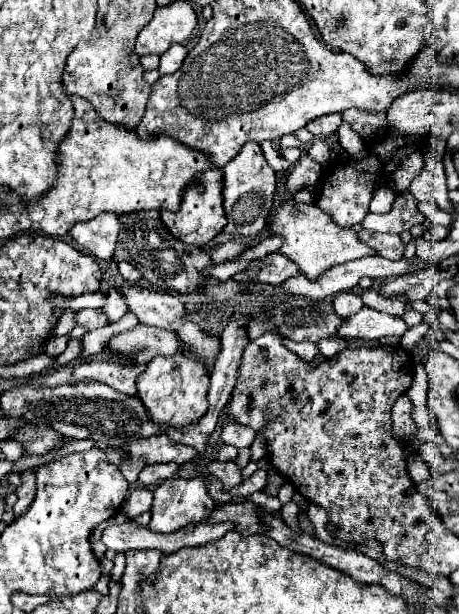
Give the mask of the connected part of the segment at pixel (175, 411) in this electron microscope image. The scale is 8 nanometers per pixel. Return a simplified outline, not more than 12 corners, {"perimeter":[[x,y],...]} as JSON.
{"perimeter":[[184,354],[156,356],[138,398],[160,426],[208,410],[208,372]]}

